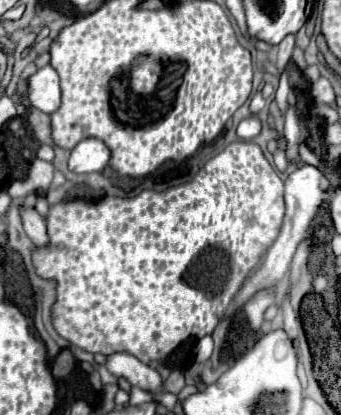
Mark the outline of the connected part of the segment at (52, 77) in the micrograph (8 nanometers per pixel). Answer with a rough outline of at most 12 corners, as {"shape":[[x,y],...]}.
{"shape":[[45,66],[31,76],[25,104],[45,114],[61,106],[59,74]]}

